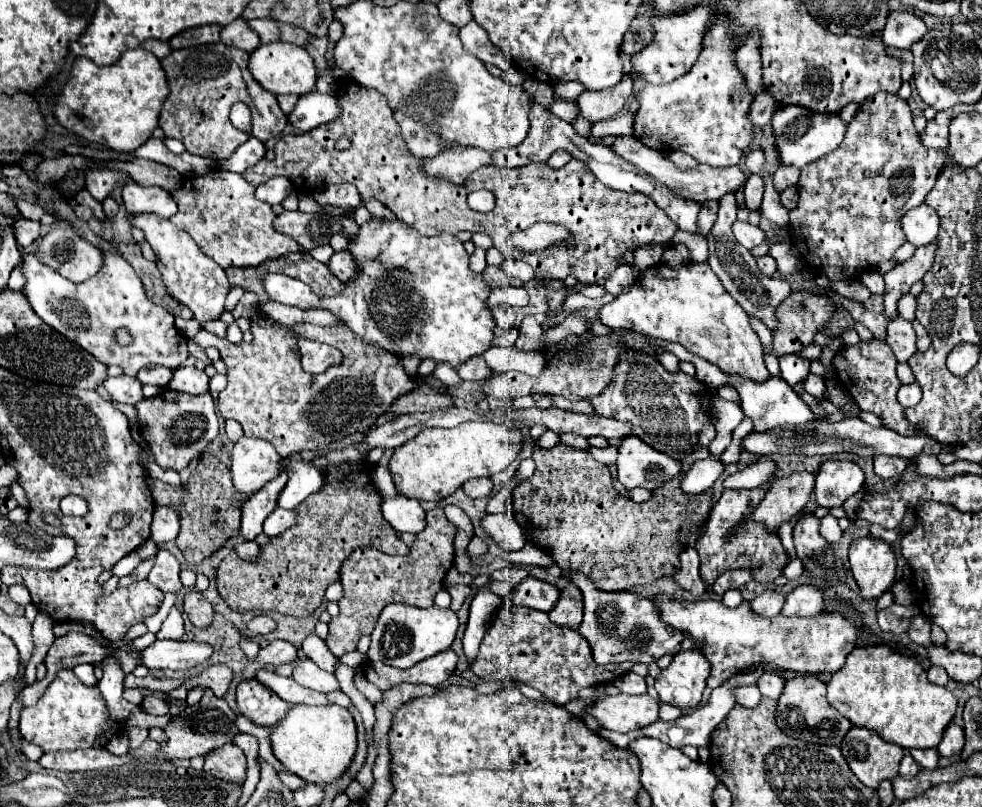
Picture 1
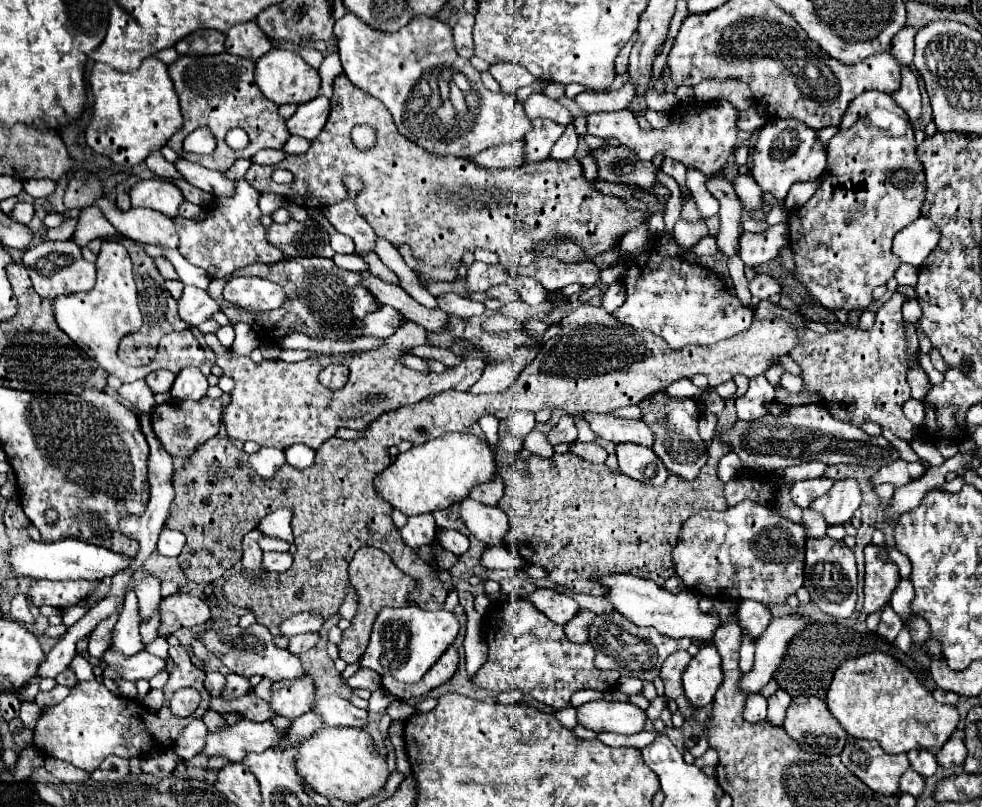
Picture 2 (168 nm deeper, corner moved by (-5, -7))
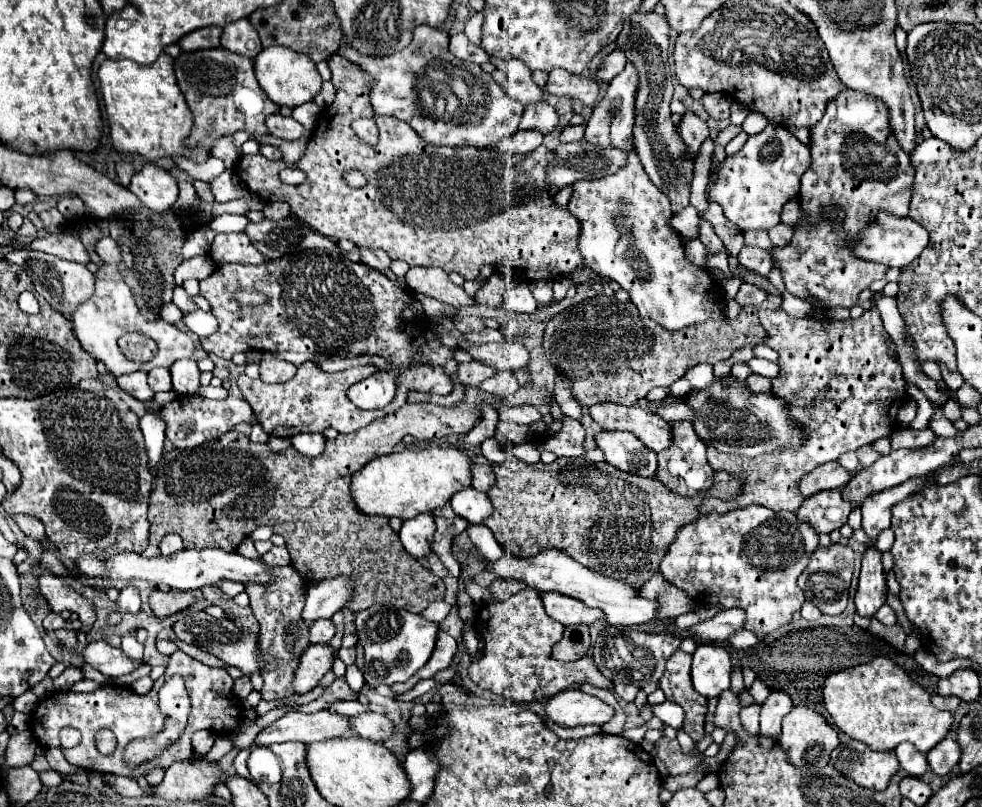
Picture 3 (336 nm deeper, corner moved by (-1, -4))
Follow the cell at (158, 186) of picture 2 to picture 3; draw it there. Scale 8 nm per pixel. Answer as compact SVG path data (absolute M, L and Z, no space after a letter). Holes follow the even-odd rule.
M146 163L130 181L128 189L152 211L166 211L178 199L178 183L170 171Z

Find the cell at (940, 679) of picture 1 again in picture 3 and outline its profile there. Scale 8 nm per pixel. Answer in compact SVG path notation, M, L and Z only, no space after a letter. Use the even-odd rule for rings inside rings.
M934 695L932 697L932 703L938 707L938 709L946 709L946 711L956 711L960 701L958 697L942 697L942 695Z

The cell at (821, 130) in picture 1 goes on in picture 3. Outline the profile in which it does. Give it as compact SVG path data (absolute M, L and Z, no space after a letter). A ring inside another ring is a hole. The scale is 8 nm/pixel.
M768 125L764 131L748 137L744 147L736 155L728 155L724 163L716 167L716 179L706 187L706 199L710 203L718 203L724 209L724 217L740 227L740 231L748 229L762 229L768 231L780 223L780 211L786 201L798 195L800 191L800 177L810 167L810 149L802 145L786 127L782 125Z

